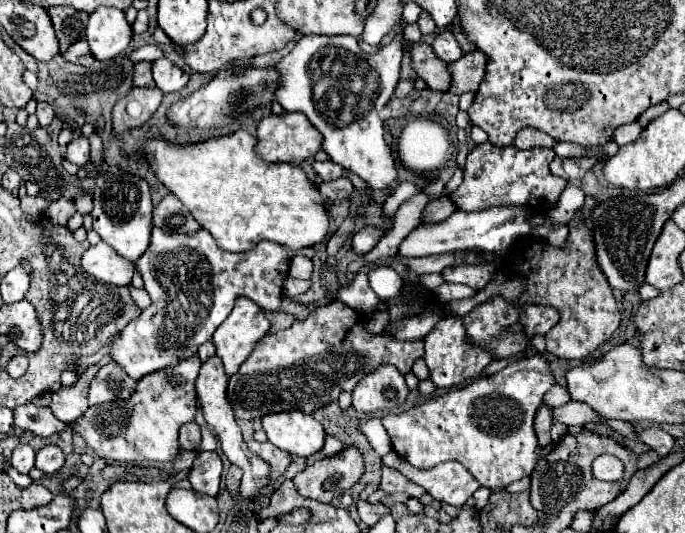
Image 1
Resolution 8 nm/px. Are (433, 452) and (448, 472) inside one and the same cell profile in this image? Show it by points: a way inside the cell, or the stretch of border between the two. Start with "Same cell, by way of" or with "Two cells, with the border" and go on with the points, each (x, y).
Two cells, with the border (422, 470), (435, 468), (438, 464), (443, 464), (444, 462), (456, 461), (463, 464), (464, 468), (468, 469), (468, 472)

